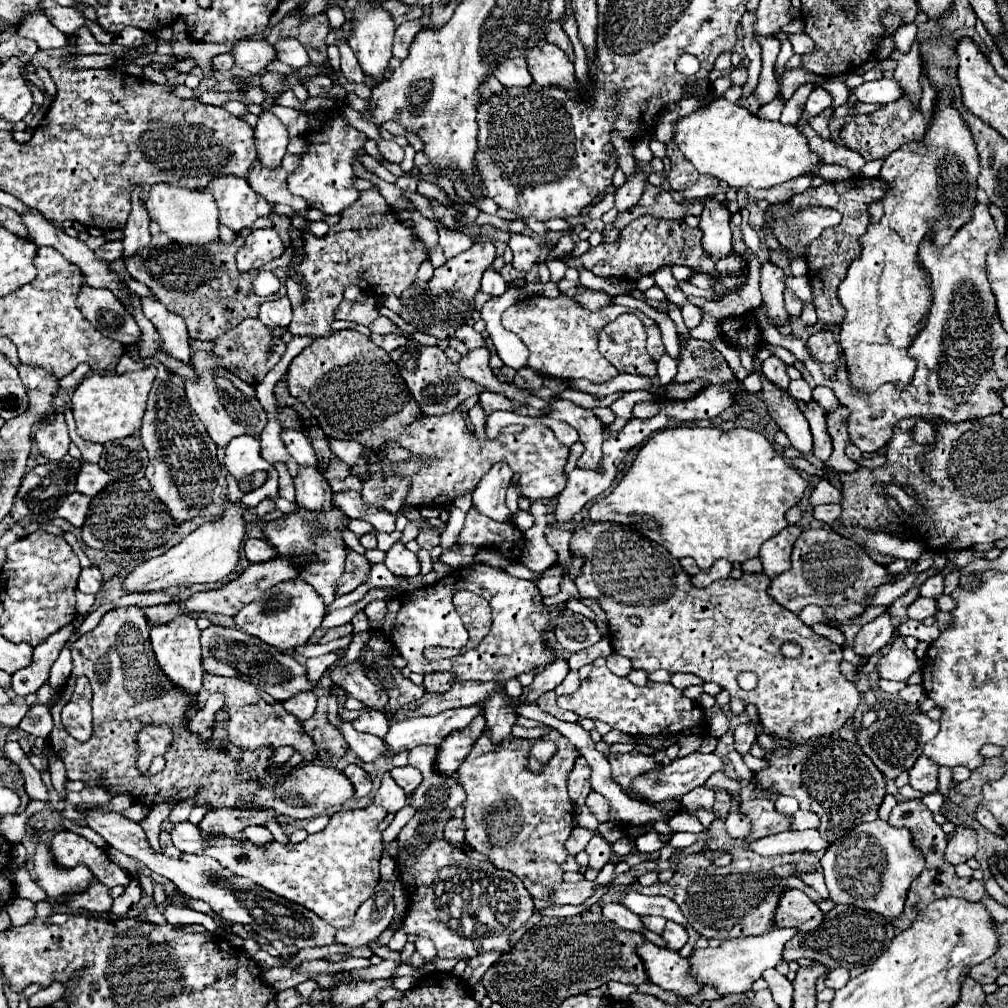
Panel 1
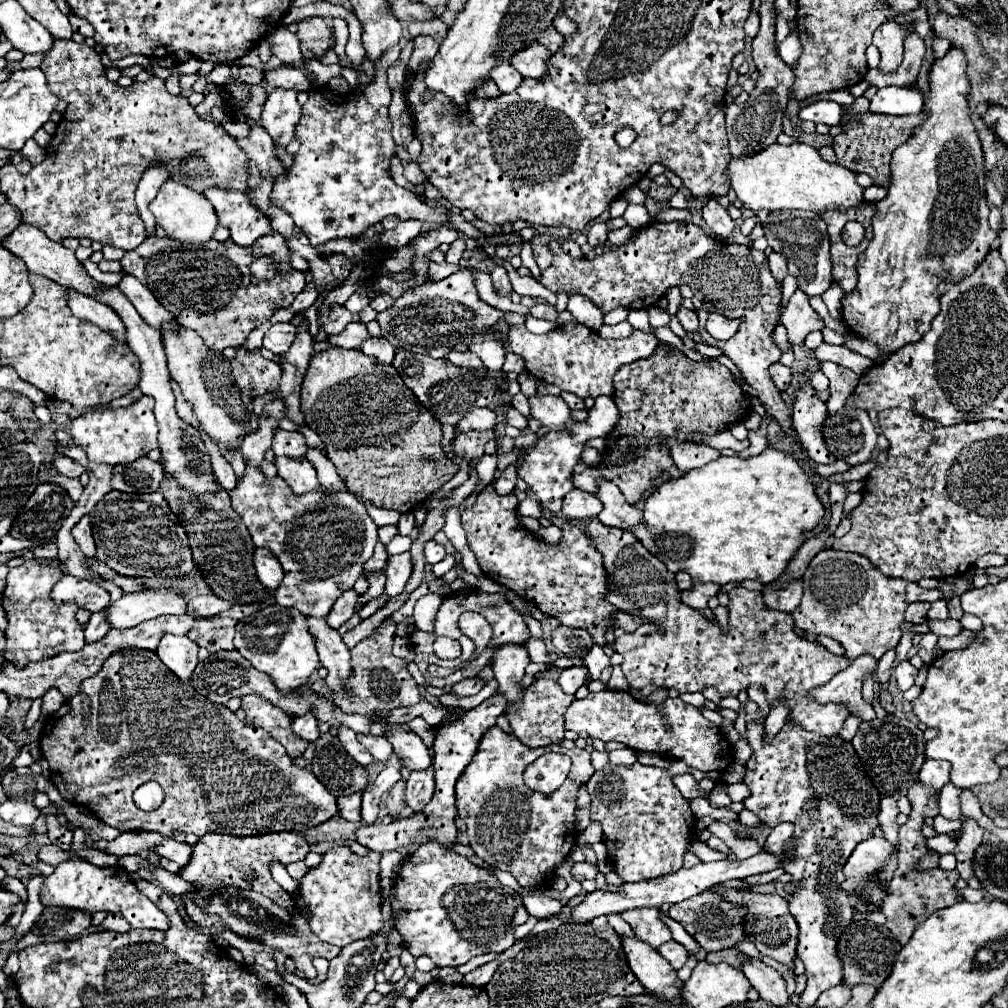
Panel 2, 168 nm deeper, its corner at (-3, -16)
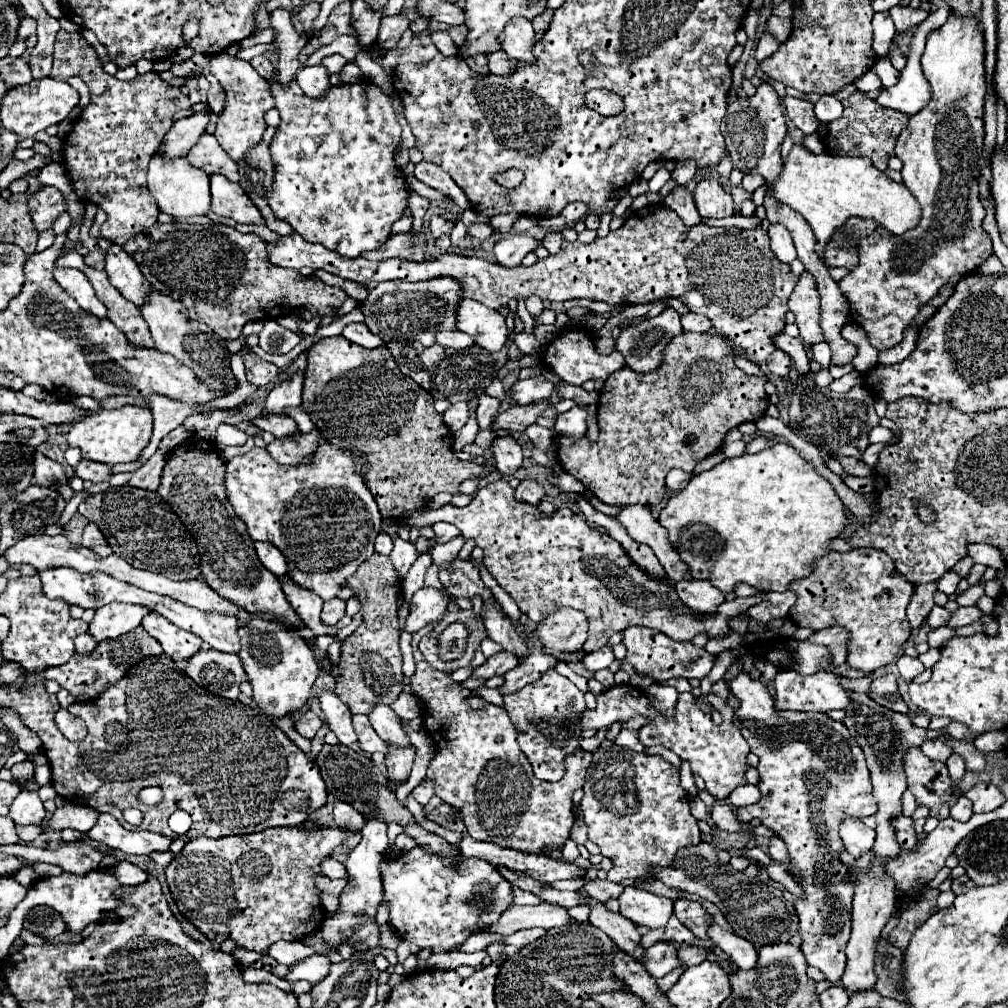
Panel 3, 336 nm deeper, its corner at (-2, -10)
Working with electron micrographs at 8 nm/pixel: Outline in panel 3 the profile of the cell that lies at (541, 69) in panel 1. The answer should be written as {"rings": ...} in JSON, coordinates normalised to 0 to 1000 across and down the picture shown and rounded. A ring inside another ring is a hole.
{"rings":[[[510,20],[506,22],[506,26],[502,26],[502,30],[498,30],[496,38],[498,42],[498,50],[512,60],[520,60],[520,62],[530,62],[530,54],[528,54],[528,46],[530,46],[530,28],[526,20]]]}

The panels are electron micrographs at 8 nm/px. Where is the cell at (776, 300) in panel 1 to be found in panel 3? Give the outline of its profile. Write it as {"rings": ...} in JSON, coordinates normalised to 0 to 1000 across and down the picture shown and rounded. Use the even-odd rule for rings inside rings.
{"rings":[[[764,222],[762,232],[764,232],[764,244],[766,244],[770,256],[774,256],[780,262],[790,258],[790,246],[788,246],[786,234],[780,228],[780,224],[776,224],[776,222]]]}

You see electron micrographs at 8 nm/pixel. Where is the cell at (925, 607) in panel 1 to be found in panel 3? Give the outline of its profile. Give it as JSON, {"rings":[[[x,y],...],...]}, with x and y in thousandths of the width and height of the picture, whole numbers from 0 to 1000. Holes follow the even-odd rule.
{"rings":[[[970,601],[950,603],[950,605],[944,609],[940,621],[942,621],[942,623],[952,623],[952,621],[958,621],[958,619],[964,619],[964,617],[972,615],[974,611],[976,611],[976,607],[974,607]]]}

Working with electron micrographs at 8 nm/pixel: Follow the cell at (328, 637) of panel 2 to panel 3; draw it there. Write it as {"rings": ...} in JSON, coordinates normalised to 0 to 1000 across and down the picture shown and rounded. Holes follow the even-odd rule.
{"rings":[[[290,575],[282,577],[282,589],[286,593],[286,597],[290,599],[290,603],[294,605],[294,609],[302,615],[302,619],[313,629],[327,629],[333,631],[333,621],[323,621],[317,615],[317,607],[319,607],[319,599],[321,595],[315,593],[315,589],[312,589],[310,585],[304,585],[300,581],[296,581]]]}

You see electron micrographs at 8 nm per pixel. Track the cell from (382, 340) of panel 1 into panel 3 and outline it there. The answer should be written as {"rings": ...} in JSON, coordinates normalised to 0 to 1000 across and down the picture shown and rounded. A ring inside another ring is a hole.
{"rings":[[[345,321],[341,327],[339,327],[339,333],[341,335],[345,335],[347,339],[351,339],[351,341],[357,341],[357,343],[361,343],[361,345],[375,345],[375,343],[379,343],[381,339],[375,335],[375,333],[371,333],[365,325],[363,325],[363,321]]]}

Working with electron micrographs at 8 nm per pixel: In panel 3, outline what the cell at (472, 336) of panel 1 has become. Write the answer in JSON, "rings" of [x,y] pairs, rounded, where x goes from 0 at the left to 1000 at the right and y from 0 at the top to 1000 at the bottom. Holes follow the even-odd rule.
{"rings":[[[462,296],[454,300],[452,325],[466,331],[470,339],[484,349],[498,347],[504,337],[504,323],[500,313]]]}

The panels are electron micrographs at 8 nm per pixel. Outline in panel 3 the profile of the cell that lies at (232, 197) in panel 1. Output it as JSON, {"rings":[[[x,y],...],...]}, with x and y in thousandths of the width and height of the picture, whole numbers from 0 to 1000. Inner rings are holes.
{"rings":[[[218,173],[208,175],[210,183],[210,208],[216,214],[224,214],[234,218],[236,222],[260,222],[262,216],[238,183],[220,177]]]}

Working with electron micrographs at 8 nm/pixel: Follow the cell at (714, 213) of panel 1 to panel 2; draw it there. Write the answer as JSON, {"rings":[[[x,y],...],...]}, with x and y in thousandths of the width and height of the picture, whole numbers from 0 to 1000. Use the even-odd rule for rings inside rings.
{"rings":[[[703,198],[697,204],[697,218],[707,228],[709,236],[713,240],[721,240],[725,236],[727,226],[729,226],[729,220],[725,218],[725,214],[721,212],[721,208],[711,198]]]}

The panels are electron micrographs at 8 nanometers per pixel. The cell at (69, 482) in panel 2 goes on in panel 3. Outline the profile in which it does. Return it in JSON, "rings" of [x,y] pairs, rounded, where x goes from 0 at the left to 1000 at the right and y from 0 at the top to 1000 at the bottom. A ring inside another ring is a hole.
{"rings":[[[38,448],[34,450],[34,474],[36,474],[36,480],[40,482],[48,482],[52,476],[65,478],[65,470],[62,462],[56,456],[50,456]]]}

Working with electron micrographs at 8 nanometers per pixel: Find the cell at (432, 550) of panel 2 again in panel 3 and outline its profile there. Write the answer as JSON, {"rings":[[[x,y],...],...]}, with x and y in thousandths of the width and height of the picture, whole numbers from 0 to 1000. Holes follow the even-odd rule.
{"rings":[[[431,520],[429,524],[433,528],[433,534],[431,534],[433,540],[440,540],[440,538],[456,532],[456,526],[452,522],[446,522],[446,520]]]}

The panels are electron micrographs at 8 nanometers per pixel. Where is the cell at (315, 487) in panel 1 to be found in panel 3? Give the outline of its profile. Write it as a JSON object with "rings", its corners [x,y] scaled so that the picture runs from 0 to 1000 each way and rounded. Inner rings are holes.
{"rings":[[[306,429],[306,431],[292,431],[292,433],[284,433],[284,435],[274,435],[266,440],[266,448],[270,450],[270,454],[278,460],[296,460],[304,450],[310,450],[317,438],[317,429]]]}

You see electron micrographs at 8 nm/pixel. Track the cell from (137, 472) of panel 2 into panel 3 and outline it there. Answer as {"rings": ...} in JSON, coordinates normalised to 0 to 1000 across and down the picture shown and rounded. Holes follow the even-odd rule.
{"rings":[[[157,446],[139,466],[131,468],[131,474],[127,480],[133,484],[155,488],[159,482],[159,472],[161,472],[163,460],[165,460],[165,450],[161,446]]]}

